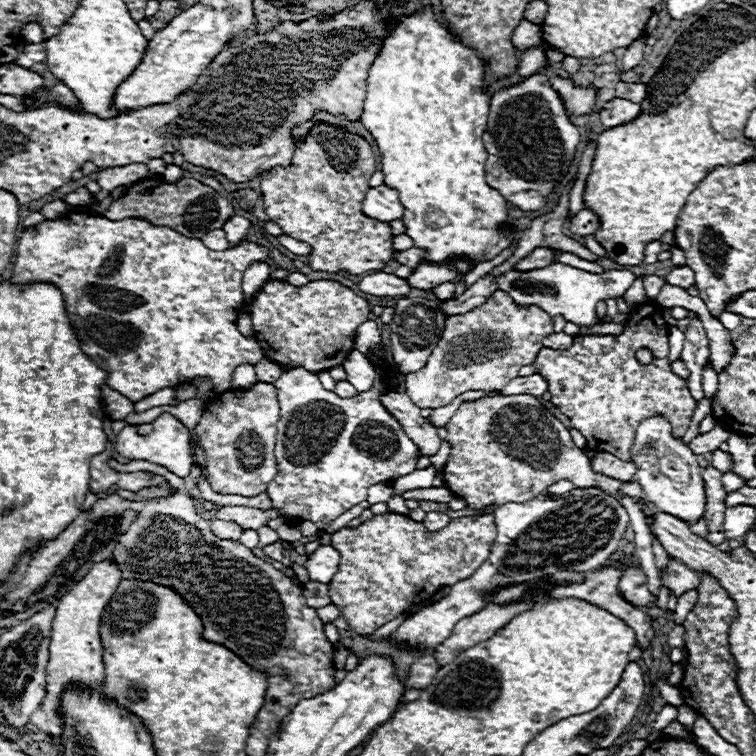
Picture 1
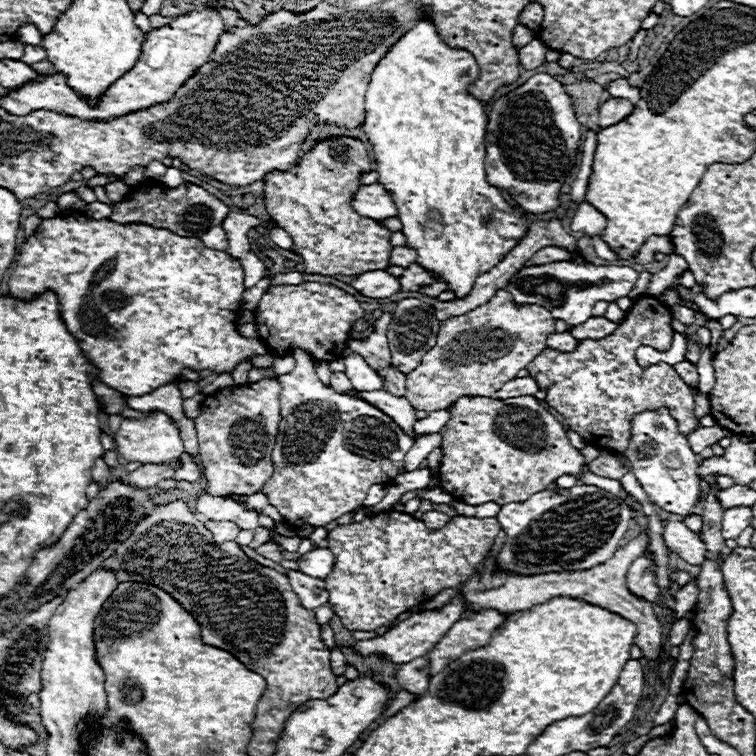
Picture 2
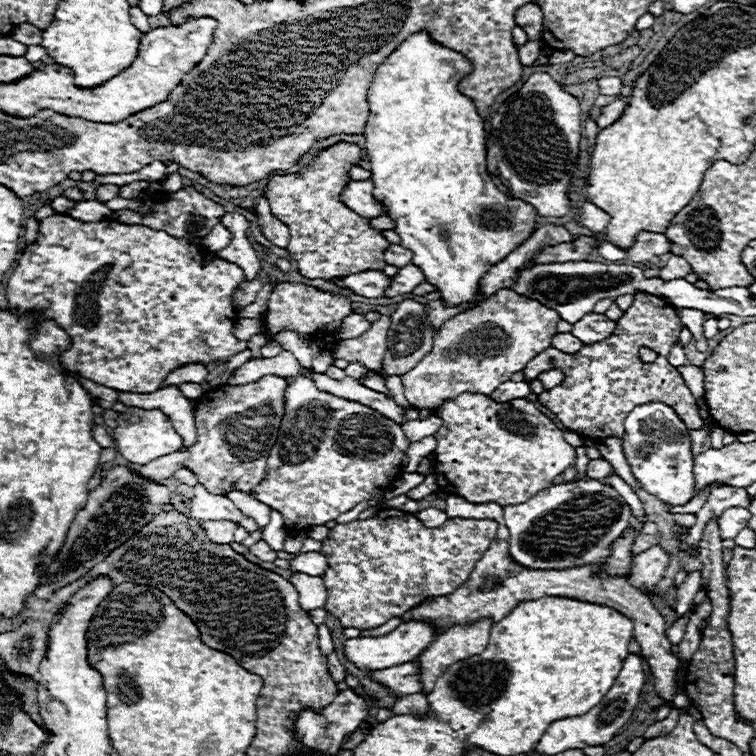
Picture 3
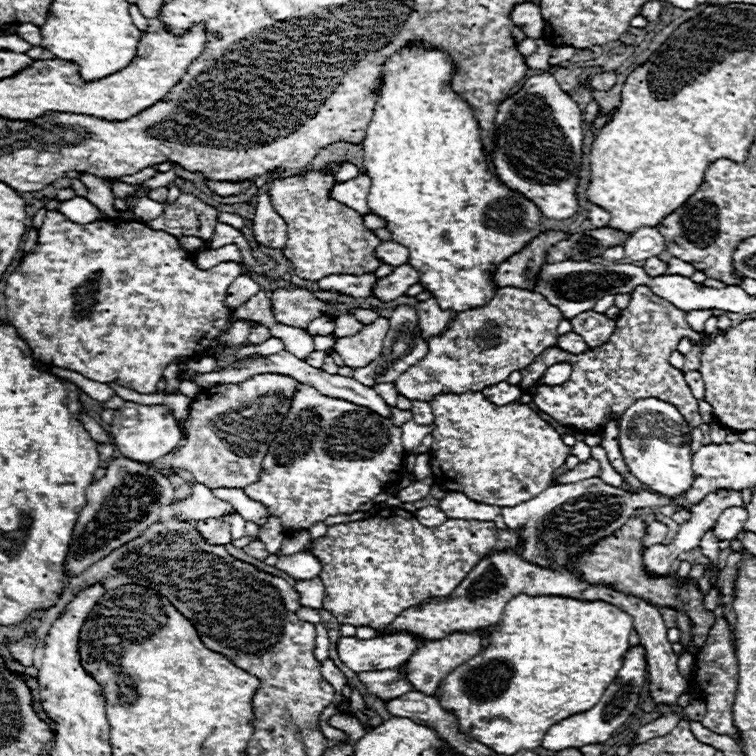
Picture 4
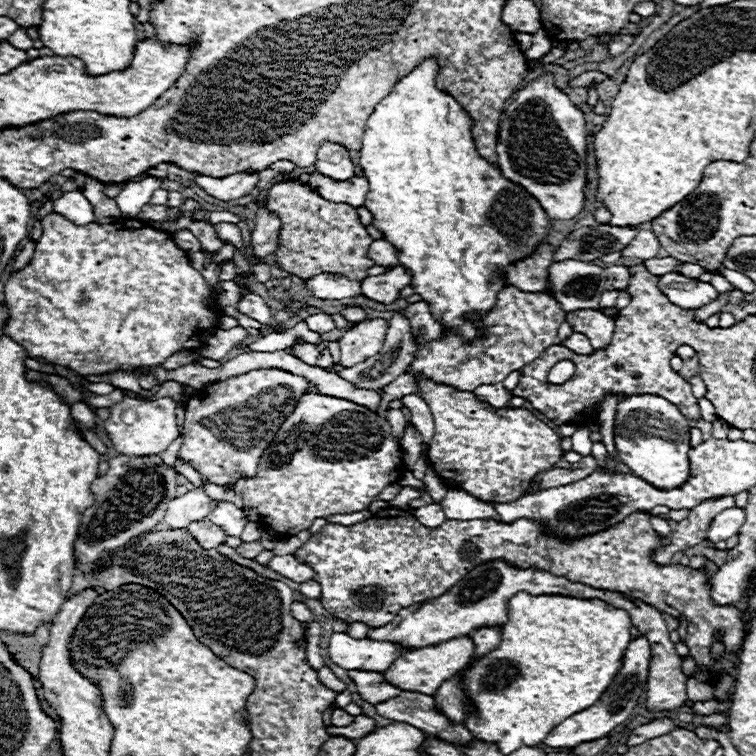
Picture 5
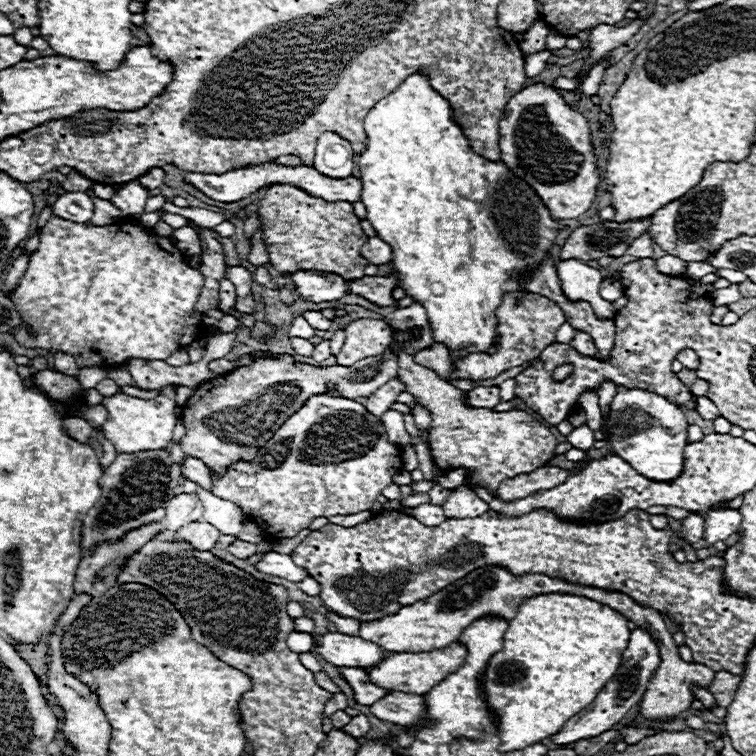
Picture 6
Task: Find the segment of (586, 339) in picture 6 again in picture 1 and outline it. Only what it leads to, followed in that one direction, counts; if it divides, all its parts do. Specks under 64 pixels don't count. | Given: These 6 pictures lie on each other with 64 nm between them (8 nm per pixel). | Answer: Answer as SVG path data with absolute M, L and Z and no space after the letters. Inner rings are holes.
M560 332L560 334L552 334L552 336L546 336L546 338L542 340L544 348L552 348L552 350L566 350L566 348L572 346L572 342L574 342L574 338L568 336L568 334L564 334L564 332Z

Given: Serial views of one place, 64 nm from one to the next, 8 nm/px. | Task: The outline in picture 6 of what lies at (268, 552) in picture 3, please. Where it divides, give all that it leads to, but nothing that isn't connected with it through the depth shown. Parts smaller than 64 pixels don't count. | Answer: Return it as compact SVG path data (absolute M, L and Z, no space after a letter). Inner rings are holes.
M236 540L232 546L228 546L228 550L238 556L238 558L248 558L252 554L256 554L258 546L256 544L250 544L250 542L242 542L242 540Z

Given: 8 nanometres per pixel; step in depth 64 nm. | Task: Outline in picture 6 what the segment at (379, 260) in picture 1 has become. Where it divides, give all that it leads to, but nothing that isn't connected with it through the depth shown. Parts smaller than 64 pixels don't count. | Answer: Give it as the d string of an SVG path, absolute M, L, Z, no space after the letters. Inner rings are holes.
M274 184L260 200L260 224L270 252L270 264L280 272L332 272L346 280L364 276L368 260L360 254L368 236L354 214L352 204L328 204L298 186Z

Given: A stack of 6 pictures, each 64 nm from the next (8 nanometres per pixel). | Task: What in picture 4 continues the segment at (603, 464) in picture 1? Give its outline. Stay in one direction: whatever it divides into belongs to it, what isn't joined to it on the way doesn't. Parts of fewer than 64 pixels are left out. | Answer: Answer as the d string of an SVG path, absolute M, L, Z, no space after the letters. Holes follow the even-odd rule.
M586 460L582 464L578 464L574 470L566 472L558 482L560 484L570 484L570 482L580 482L584 478L592 478L592 476L600 476L600 462L598 460Z

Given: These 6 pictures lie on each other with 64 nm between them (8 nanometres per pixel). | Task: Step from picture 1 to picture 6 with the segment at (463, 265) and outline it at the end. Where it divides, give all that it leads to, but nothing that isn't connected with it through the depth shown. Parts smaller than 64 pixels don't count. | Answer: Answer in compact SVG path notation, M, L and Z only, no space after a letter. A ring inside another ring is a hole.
M390 274L390 276L364 276L360 280L350 282L352 292L364 296L366 300L378 304L378 306L390 306L394 304L392 290L400 286L400 278Z

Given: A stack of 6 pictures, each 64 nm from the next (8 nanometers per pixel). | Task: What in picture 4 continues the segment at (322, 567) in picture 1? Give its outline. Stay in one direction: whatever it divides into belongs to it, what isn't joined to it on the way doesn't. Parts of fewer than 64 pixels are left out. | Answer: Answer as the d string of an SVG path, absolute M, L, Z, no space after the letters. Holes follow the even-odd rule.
M298 552L294 556L282 556L278 558L276 568L284 570L290 574L294 580L304 580L304 578L316 578L320 574L320 560L310 554L310 552Z

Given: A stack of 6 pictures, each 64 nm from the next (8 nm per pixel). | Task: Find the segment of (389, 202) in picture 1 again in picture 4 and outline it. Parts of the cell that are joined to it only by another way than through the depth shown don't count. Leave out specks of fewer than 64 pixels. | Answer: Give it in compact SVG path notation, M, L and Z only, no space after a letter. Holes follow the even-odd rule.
M358 176L356 180L348 180L344 184L336 184L332 190L334 200L338 200L340 204L346 204L348 208L356 210L358 214L372 214L372 210L368 208L368 190L370 190L370 178Z

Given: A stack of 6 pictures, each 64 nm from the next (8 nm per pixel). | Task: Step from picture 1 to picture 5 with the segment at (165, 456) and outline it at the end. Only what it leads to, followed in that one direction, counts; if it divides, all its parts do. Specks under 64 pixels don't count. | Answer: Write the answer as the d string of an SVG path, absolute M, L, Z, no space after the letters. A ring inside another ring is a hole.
M124 398L120 404L110 408L110 418L104 422L104 430L106 430L114 450L120 452L120 454L126 454L126 456L156 456L156 454L162 454L180 434L178 424L176 424L176 402L172 398L160 398L160 400L154 400L154 402ZM128 408L132 408L136 412L134 424L122 422L122 414Z

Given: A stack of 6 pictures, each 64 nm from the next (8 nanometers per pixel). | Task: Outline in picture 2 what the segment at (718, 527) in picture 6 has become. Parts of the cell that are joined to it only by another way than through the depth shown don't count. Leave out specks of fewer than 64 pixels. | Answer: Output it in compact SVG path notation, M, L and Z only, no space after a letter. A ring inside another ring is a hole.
M736 506L724 510L722 516L722 536L728 538L738 538L742 530L746 530L752 522L752 508L750 506Z

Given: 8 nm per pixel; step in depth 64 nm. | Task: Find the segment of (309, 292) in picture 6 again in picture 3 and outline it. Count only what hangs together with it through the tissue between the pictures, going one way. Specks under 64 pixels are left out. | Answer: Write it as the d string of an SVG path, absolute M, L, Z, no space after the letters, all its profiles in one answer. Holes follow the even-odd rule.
M366 270L360 274L346 276L338 284L350 288L354 294L360 294L364 298L382 298L390 288L392 278L386 276L382 270Z

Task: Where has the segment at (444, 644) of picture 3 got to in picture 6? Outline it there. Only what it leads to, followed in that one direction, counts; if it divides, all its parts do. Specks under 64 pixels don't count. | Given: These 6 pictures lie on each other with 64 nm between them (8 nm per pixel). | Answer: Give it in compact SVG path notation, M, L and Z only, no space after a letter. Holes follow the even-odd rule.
M452 642L446 648L438 648L438 650L392 654L380 666L370 668L366 672L370 674L370 680L382 688L392 688L398 692L408 692L408 694L426 694L428 690L432 690L432 686L436 686L448 674L456 672L464 664L466 656L468 656L468 648L460 642Z

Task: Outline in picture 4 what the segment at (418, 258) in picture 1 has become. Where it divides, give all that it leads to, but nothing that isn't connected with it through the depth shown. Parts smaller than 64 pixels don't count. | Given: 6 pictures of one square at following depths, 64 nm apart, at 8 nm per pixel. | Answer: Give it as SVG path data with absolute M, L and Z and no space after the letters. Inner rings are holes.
M384 242L380 244L380 248L376 250L376 256L380 256L380 260L384 260L384 264L390 264L390 266L402 266L402 264L408 264L408 250L396 242Z

